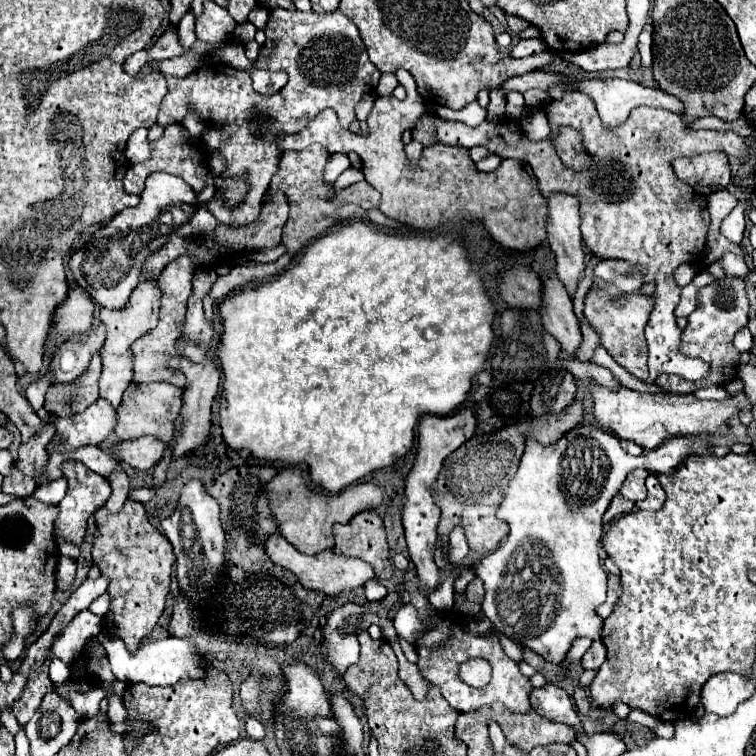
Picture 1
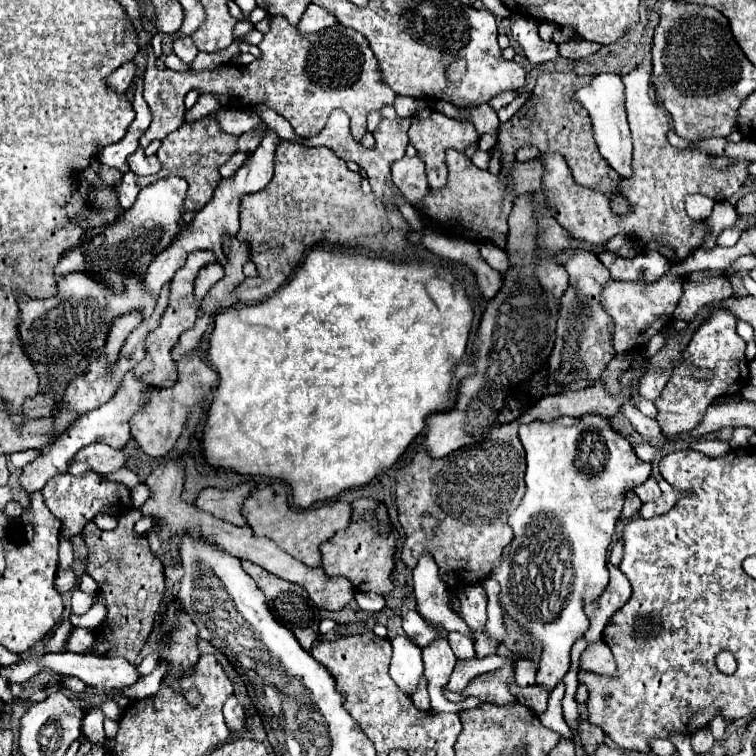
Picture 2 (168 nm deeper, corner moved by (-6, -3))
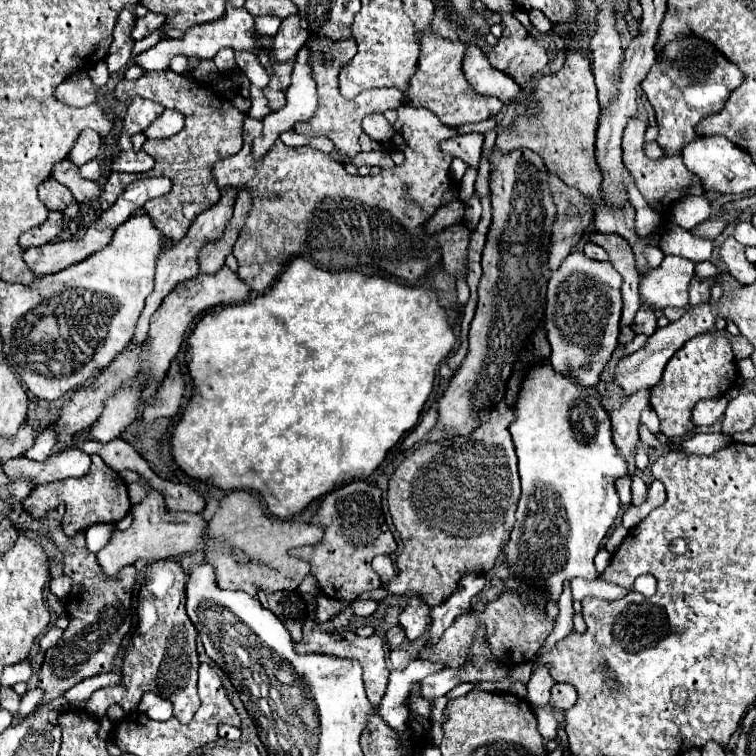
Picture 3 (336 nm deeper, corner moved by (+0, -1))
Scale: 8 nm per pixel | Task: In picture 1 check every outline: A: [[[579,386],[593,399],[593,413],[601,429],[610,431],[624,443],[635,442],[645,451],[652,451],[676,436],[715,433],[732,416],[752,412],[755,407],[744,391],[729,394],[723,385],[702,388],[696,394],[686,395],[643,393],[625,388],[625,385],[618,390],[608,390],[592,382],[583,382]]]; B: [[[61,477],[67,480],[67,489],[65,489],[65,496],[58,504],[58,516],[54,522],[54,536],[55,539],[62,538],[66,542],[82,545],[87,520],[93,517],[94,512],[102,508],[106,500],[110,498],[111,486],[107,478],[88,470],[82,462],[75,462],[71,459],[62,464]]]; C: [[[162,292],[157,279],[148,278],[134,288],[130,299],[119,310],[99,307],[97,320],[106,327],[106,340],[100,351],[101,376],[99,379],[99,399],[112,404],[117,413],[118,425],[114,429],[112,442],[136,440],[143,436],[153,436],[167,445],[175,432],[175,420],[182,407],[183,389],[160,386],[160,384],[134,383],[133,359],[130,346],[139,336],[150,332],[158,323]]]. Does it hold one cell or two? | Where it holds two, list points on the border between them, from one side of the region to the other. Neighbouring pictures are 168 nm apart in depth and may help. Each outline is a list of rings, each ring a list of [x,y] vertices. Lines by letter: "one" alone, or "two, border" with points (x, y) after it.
A: two, border (696, 394), (702, 399), (723, 399), (729, 395)
B: one
C: two, border (132, 380), (125, 388), (117, 409)

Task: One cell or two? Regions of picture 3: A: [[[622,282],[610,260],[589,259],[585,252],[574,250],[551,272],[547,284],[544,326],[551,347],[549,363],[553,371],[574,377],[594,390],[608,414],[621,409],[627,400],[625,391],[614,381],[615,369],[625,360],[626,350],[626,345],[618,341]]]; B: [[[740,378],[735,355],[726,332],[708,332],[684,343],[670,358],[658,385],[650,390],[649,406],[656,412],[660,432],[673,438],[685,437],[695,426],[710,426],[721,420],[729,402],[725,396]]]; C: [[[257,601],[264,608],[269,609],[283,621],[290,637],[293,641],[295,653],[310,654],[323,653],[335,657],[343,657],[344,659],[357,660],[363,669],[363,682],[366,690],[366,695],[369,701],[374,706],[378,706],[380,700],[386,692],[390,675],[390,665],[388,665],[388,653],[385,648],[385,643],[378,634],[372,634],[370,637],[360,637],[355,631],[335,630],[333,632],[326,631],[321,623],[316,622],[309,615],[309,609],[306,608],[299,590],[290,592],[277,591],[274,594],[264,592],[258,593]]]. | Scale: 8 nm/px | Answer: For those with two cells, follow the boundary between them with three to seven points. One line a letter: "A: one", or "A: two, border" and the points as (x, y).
A: two, border (618, 341), (609, 359), (600, 371), (594, 389)
B: two, border (724, 396), (702, 398), (691, 409), (690, 420), (695, 425)
C: two, border (307, 615), (301, 626), (301, 636), (297, 641), (293, 642)

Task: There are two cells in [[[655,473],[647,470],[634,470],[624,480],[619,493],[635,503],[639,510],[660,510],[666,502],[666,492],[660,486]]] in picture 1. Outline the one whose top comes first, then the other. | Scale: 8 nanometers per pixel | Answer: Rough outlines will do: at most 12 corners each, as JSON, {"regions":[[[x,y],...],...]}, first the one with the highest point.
{"regions":[[[644,469],[630,473],[619,493],[634,503],[645,500],[649,473]],[[649,473],[639,510],[660,510],[667,498],[657,475]]]}

